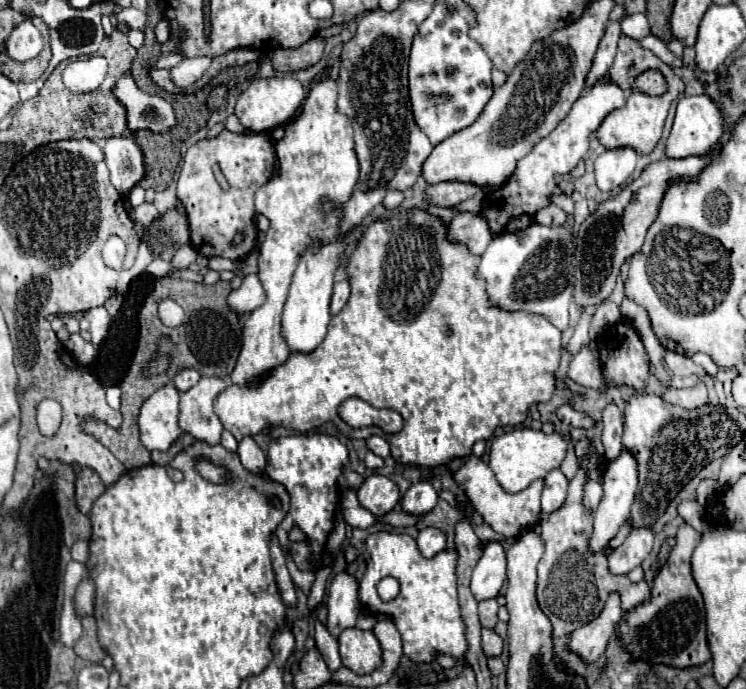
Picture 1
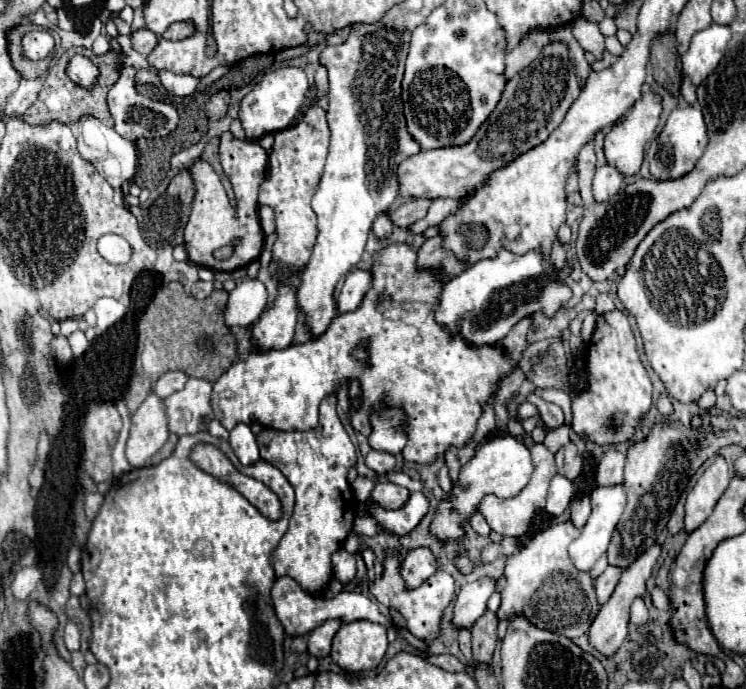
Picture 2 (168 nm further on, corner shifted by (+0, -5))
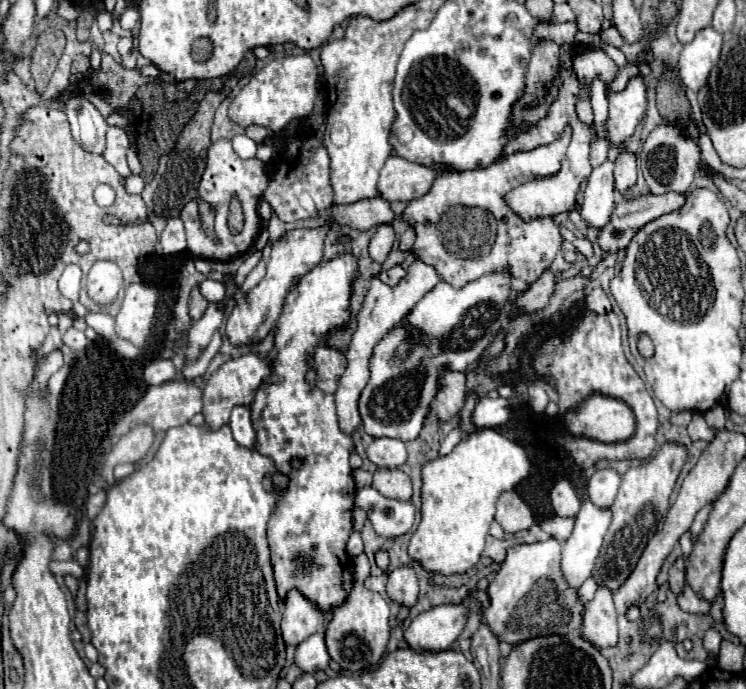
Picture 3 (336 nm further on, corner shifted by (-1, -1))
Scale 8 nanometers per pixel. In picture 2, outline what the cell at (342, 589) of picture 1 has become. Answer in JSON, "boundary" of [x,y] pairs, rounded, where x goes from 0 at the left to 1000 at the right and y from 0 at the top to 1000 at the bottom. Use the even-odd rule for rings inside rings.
{"boundary":[[[438,900],[436,906],[430,906],[428,911],[422,911],[417,920],[414,920],[414,929],[412,929],[412,946],[422,955],[436,955],[441,952],[441,943],[444,943],[444,929],[449,923],[449,917],[454,914],[457,903],[454,900]]]}

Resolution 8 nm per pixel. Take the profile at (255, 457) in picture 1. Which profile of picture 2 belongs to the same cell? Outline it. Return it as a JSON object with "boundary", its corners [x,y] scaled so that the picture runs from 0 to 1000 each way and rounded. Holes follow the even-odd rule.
{"boundary":[[[320,612],[310,627],[307,627],[307,642],[312,656],[318,659],[323,673],[342,673],[342,668],[347,668],[347,650],[345,650],[345,639],[339,624]]]}

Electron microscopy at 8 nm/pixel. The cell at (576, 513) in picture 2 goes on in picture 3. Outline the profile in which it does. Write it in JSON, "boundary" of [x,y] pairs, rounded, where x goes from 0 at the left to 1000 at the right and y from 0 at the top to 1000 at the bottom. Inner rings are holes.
{"boundary":[[[743,749],[743,752],[735,752],[729,758],[724,758],[724,763],[743,781],[748,784],[759,784],[764,775],[767,775],[767,766],[769,766],[769,752],[756,752],[756,749]]]}

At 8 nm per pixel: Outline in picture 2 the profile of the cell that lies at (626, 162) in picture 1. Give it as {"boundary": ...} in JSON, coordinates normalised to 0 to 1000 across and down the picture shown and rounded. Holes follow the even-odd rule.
{"boundary":[[[816,238],[800,244],[795,258],[795,284],[800,293],[814,293],[824,279],[830,279],[835,267],[835,255],[819,244]]]}

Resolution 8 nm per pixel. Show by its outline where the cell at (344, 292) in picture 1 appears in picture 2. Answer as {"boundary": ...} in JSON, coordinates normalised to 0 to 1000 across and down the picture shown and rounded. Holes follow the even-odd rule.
{"boundary":[[[471,392],[452,433],[454,453],[476,453],[484,444],[489,427],[497,421],[497,409],[500,398],[495,392]]]}

